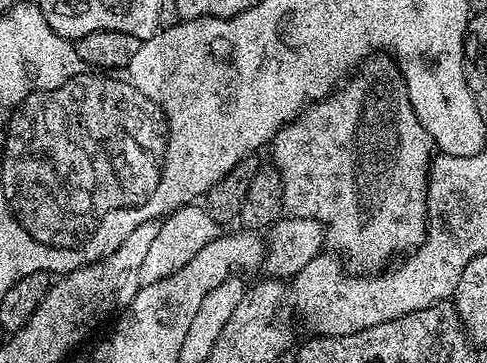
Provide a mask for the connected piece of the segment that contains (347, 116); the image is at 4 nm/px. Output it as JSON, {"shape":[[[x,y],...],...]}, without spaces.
{"shape":[[[379,58],[368,59],[342,87],[332,92],[331,95],[325,97],[323,100],[316,100],[310,106],[304,108],[296,120],[284,126],[271,139],[269,145],[269,153],[271,152],[270,163],[281,174],[284,209],[292,216],[313,218],[317,222],[321,222],[325,229],[326,247],[332,253],[342,257],[344,261],[349,262],[349,264],[351,260],[352,265],[350,264],[350,267],[363,274],[378,273],[388,263],[386,260],[390,256],[399,258],[422,246],[423,240],[427,236],[427,221],[429,219],[427,186],[429,183],[429,169],[433,159],[433,141],[431,135],[421,126],[421,122],[417,118],[417,114],[407,97],[406,87],[401,83],[400,77],[393,71],[392,61],[390,59],[387,59],[388,61],[375,59]]]}

